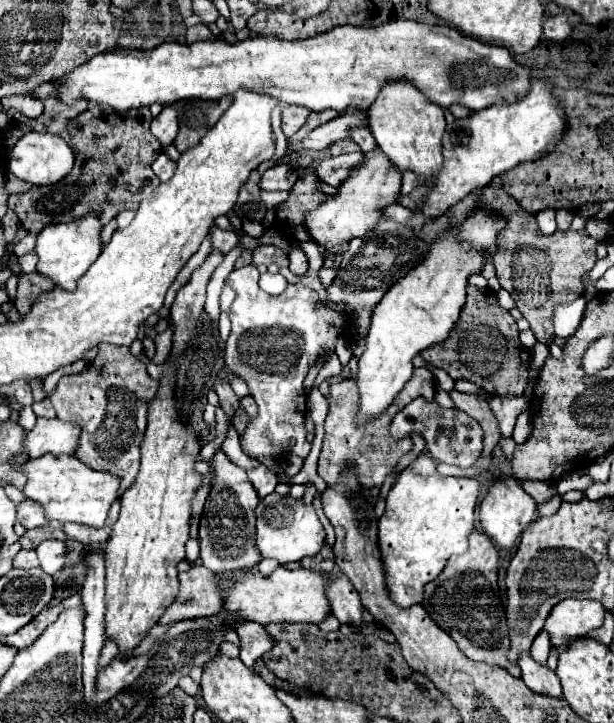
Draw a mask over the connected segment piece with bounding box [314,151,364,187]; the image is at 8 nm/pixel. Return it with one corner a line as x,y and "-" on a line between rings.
348,153
348,155
338,155
338,157
328,157
320,161
320,165
314,169
314,173
332,187
340,187
342,181
352,173
354,167
364,163
364,153

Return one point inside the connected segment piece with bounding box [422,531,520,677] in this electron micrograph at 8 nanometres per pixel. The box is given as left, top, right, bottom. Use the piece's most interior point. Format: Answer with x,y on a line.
464,601

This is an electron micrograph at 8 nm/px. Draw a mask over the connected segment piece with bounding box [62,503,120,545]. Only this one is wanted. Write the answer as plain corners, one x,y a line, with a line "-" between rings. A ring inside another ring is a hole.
114,503
112,523
106,523
102,529
94,529
94,527
88,527
88,525
78,525
78,523
64,523
62,529
68,535
68,539
72,539
72,541
78,541
82,545
102,545
102,543
108,541
108,537
112,533
112,527
118,519
118,509
120,509
120,505

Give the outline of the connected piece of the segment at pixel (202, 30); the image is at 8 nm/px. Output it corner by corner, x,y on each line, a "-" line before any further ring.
194,25
194,27
190,27
188,29
188,33
186,33
186,43
190,45
190,43
196,43
196,41
200,41
200,39
208,39
208,41
214,41
216,39
216,35
212,35
210,31
208,31
208,27
206,25

